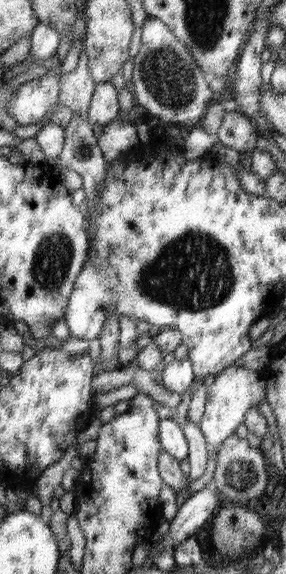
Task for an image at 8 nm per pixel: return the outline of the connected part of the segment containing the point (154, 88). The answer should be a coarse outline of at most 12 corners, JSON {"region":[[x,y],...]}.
{"region":[[148,16],[129,84],[162,127],[200,122],[214,92],[171,27]]}

